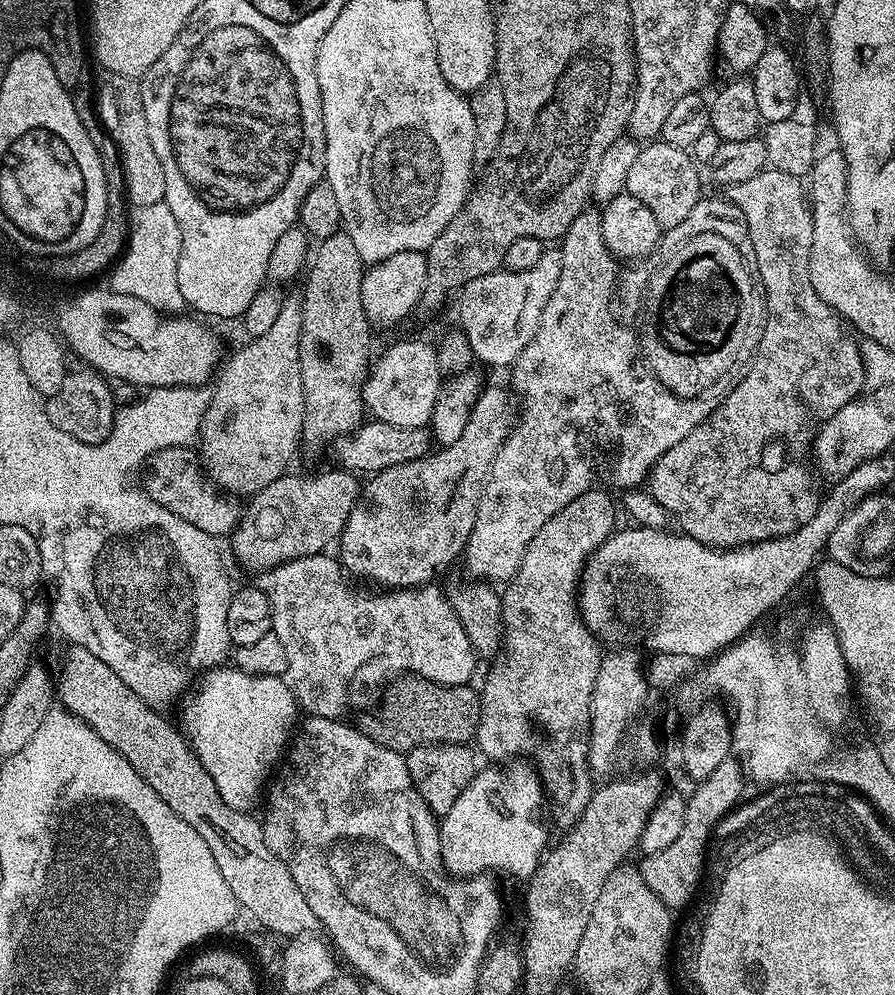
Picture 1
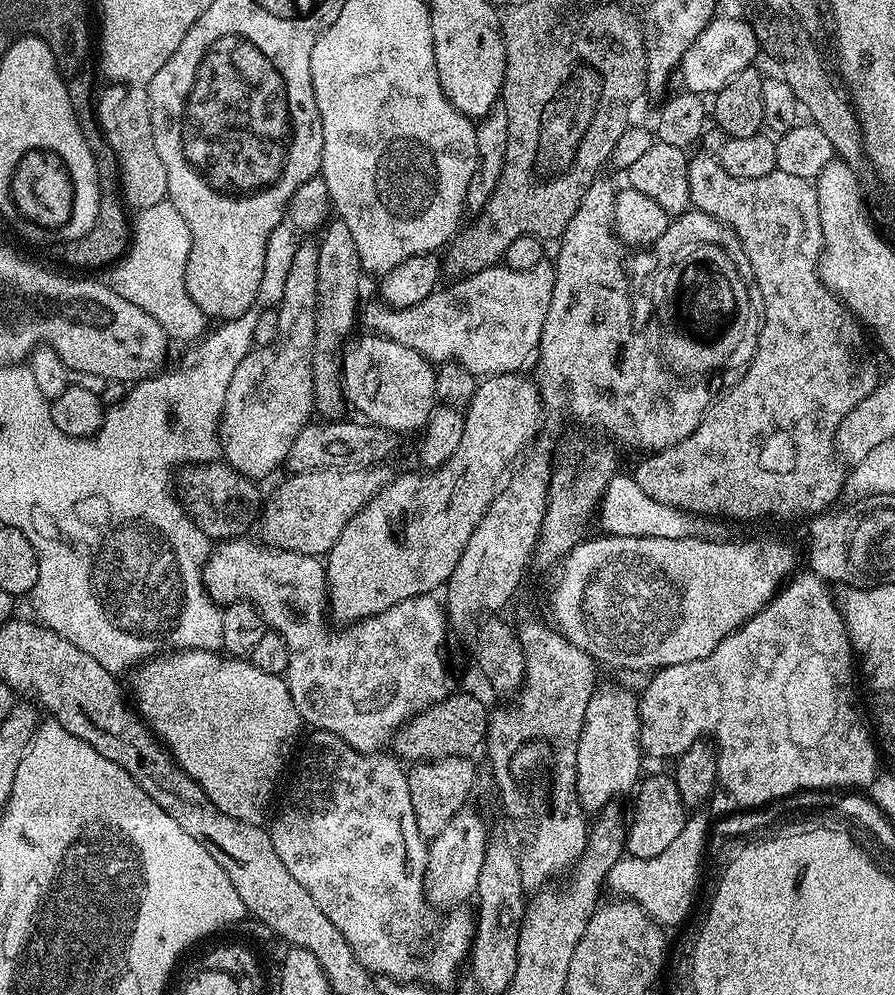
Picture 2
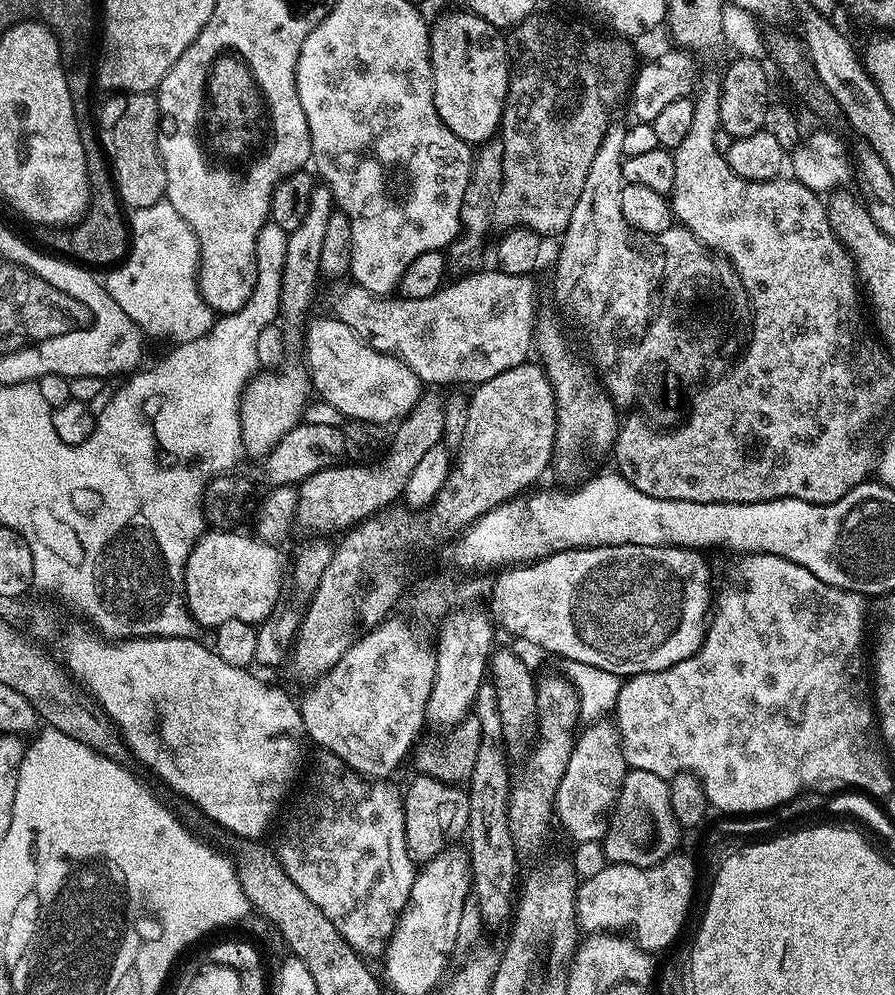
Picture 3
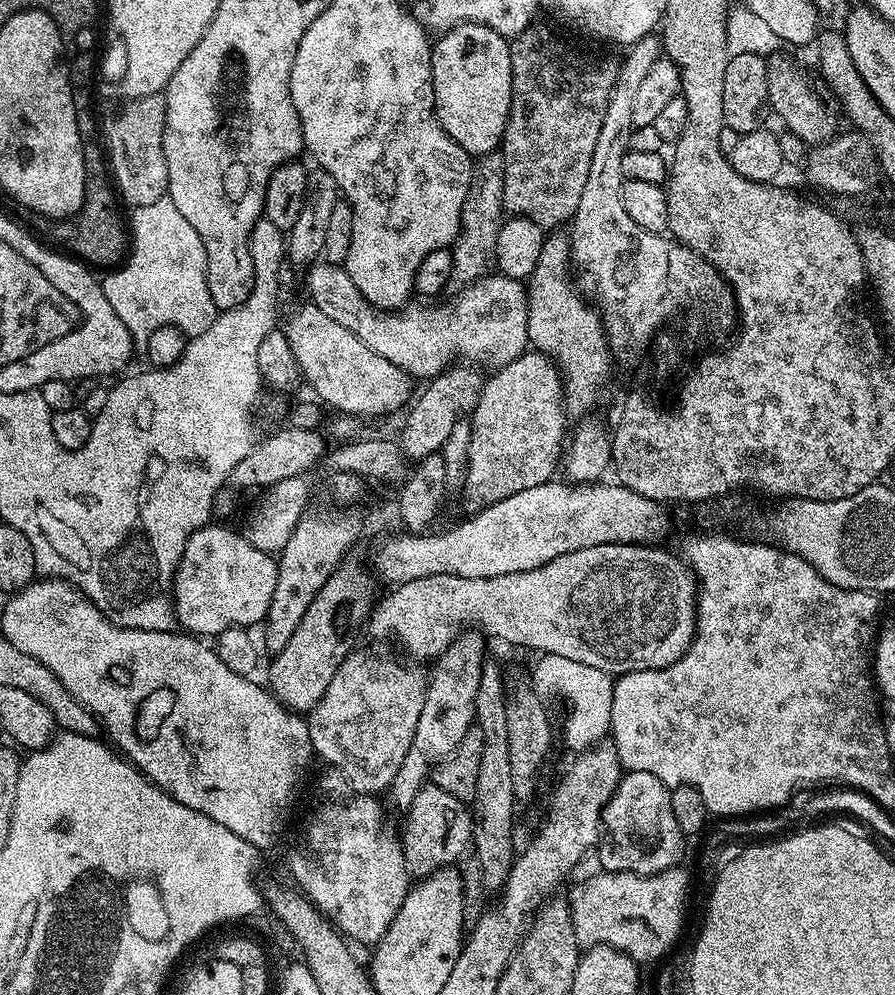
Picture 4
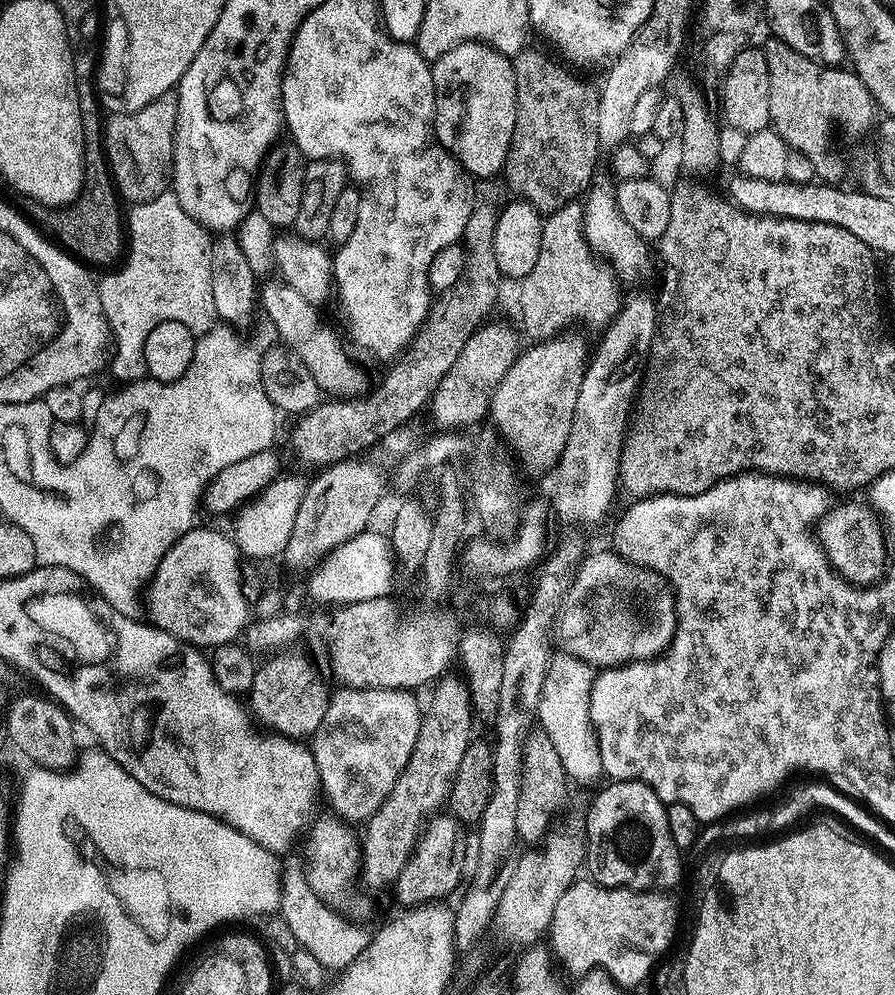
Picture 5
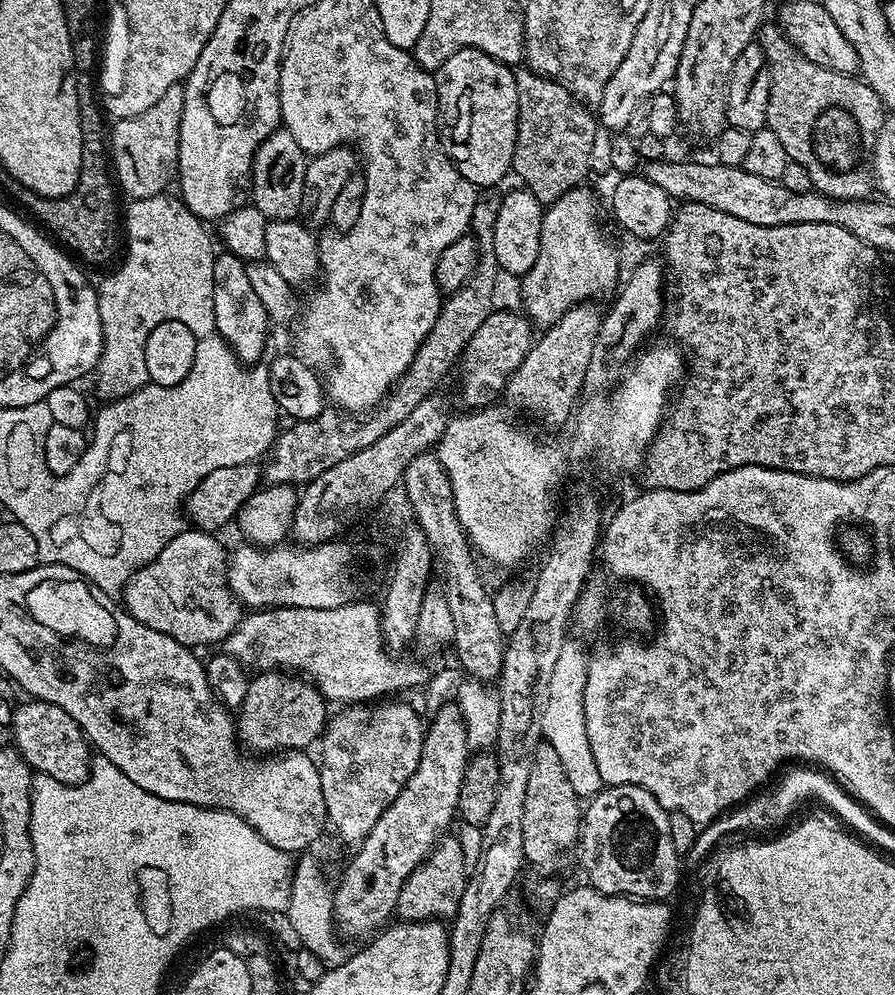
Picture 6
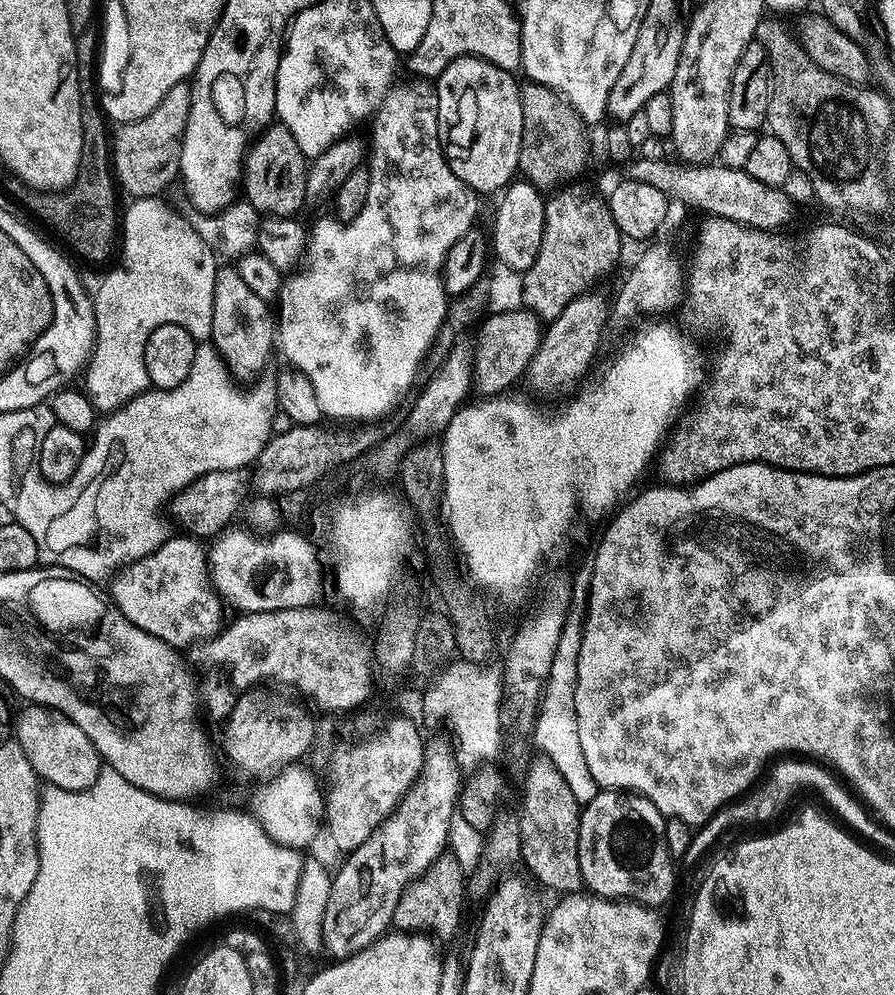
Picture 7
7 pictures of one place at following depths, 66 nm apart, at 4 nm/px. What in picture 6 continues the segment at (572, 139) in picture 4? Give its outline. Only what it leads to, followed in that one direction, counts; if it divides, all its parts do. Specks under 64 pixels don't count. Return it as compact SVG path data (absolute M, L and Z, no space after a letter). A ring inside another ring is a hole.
M528 66L515 69L518 86L518 138L512 172L541 206L554 203L570 190L581 187L592 168L598 120L559 80Z

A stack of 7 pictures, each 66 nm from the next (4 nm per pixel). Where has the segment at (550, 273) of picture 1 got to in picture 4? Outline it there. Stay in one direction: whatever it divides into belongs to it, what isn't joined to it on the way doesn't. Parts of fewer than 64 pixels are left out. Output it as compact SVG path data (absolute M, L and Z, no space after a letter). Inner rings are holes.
M316 262L307 272L310 303L318 306L326 318L338 322L338 326L346 326L346 330L367 348L394 362L394 366L407 372L409 377L438 376L453 362L471 362L487 370L504 368L523 356L529 347L528 289L521 281L511 280L508 276L485 275L452 294L456 296L450 297L445 304L420 302L417 308L405 306L399 310L381 310L364 299L343 266Z

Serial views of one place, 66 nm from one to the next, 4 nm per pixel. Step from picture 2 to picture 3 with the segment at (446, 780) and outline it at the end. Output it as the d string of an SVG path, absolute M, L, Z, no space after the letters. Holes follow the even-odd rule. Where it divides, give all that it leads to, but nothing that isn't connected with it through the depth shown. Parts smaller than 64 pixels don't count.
M423 774L415 777L403 789L404 829L406 846L413 861L427 862L434 859L442 849L453 845L468 830L468 794L463 787Z

